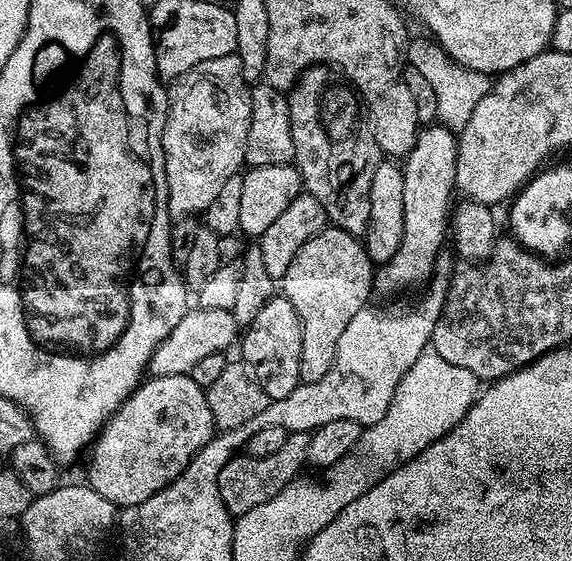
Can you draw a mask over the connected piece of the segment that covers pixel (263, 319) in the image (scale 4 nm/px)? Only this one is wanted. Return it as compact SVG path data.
M276 296L261 308L253 324L247 326L241 336L241 346L243 342L242 361L246 362L253 376L257 376L257 384L265 388L265 396L268 400L281 400L289 396L301 385L301 316L297 316L297 308L289 304L289 300L282 296Z

